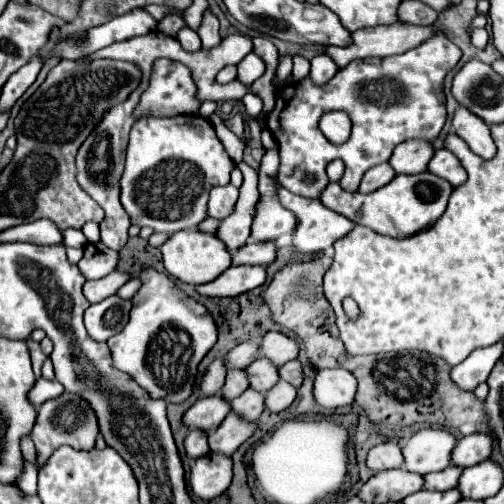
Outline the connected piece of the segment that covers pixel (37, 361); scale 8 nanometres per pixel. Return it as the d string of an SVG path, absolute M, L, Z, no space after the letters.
M27 338L27 344L29 344L29 348L31 348L31 360L33 360L33 372L35 372L35 376L39 378L39 376L41 376L41 364L43 364L43 360L45 360L47 356L43 354L41 346L39 346L37 342L33 342L31 338Z

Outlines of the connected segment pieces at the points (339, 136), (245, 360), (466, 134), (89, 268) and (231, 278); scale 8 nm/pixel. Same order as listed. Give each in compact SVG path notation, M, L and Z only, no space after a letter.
M323 112L319 120L321 132L335 144L341 144L351 134L351 120L345 112Z
M243 342L243 344L239 344L237 348L233 348L233 350L227 354L225 366L227 366L227 370L231 370L231 368L247 368L247 366L249 366L253 360L257 360L259 356L261 356L259 344Z
M461 106L455 110L453 128L455 128L455 134L467 142L467 146L471 148L473 154L477 154L485 160L491 160L495 156L497 148L491 140L489 126L483 120L477 120L477 116L473 116L469 110L465 110Z
M101 242L87 244L83 250L83 258L79 260L77 266L87 280L99 280L99 278L105 278L109 272L117 270L119 252L105 248Z
M229 266L213 282L197 286L197 292L211 298L233 298L261 286L263 282L265 266Z

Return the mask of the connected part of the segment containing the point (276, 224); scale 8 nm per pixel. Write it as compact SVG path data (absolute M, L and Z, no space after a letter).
M267 150L259 168L259 192L261 200L257 202L257 216L251 226L251 238L257 242L269 242L277 240L285 232L293 232L295 228L295 216L281 208L277 200L275 180L271 176L277 174L279 166L279 154L277 150Z

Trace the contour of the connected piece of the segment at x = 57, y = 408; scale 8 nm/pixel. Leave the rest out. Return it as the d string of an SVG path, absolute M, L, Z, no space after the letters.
M61 394L59 398L49 400L47 404L39 406L39 414L37 414L37 422L35 428L31 432L31 440L37 446L39 452L39 466L45 464L45 460L59 448L59 446L71 446L75 450L91 450L95 446L95 438L97 438L97 418L95 412L89 408L89 404L85 404L85 400L81 400L75 394Z

